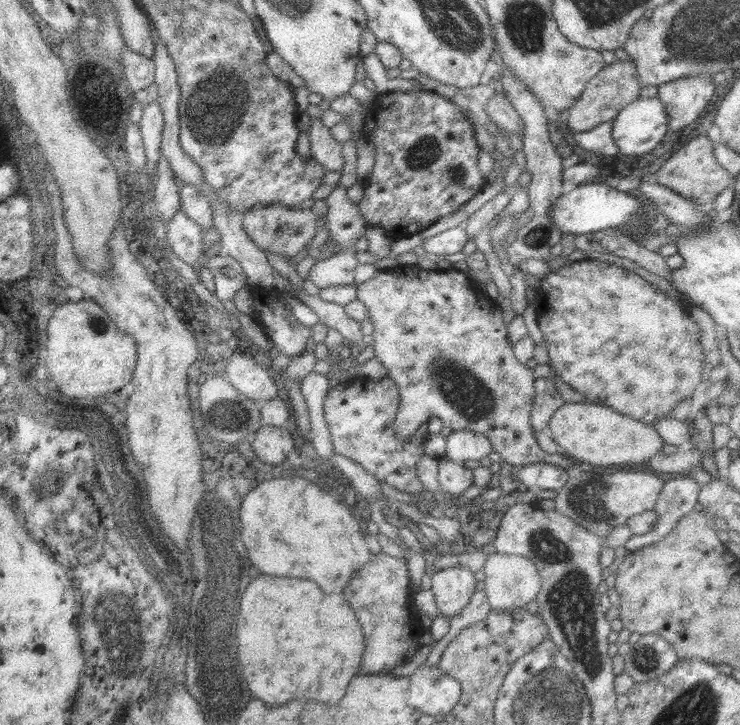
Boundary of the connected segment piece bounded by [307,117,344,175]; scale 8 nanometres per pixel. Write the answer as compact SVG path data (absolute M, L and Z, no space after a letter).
M311 117L312 126L308 132L312 159L322 165L327 172L340 174L344 168L342 144L337 142L330 130L318 117Z

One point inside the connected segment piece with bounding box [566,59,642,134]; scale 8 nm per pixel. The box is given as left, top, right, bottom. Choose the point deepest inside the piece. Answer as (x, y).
(615, 86)

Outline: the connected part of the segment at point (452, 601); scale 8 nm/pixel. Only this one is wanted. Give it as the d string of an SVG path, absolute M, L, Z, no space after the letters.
M460 565L444 566L432 575L434 599L438 611L448 618L456 616L468 604L470 597L480 584L474 578L474 573Z

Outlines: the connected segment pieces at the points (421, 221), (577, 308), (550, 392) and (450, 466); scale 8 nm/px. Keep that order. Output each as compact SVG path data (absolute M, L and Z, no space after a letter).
M426 90L379 94L369 103L366 115L363 134L374 148L375 163L363 183L363 198L358 208L368 225L382 227L394 240L420 234L483 190L486 178L478 169L480 149L475 140L474 126L451 100Z
M584 260L566 264L560 267L558 271L551 272L538 281L537 295L533 307L536 308L537 321L544 338L546 339L546 348L548 348L548 356L550 357L550 366L554 373L560 377L568 386L571 386L580 392L582 396L586 396L590 403L604 405L612 410L616 410L620 415L642 421L645 424L654 426L658 420L663 420L670 415L672 410L679 402L691 398L694 390L703 380L704 368L706 360L702 345L700 345L700 327L692 320L690 314L690 306L688 304L678 304L676 300L672 300L666 292L660 292L658 288L654 288L652 284L648 284L644 278L626 270L624 266L619 264L613 265L606 262Z
M535 379L534 388L536 395L534 395L534 405L530 412L530 423L534 431L539 431L549 427L548 422L554 412L566 402L558 394L552 380Z
M446 458L438 459L437 473L439 486L444 493L463 494L464 490L474 484L472 470Z

